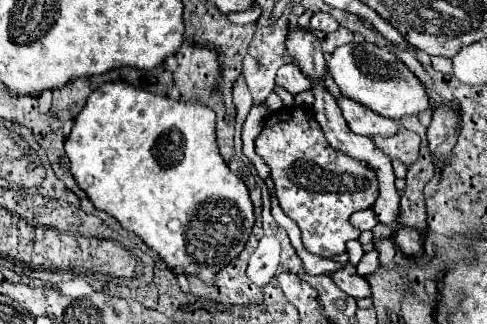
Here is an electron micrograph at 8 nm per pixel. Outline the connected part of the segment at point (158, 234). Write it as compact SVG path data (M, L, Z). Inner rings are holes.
M117 80L117 82L105 82L103 86L99 86L89 98L85 108L79 112L79 116L75 118L75 126L69 134L69 138L65 140L65 152L69 156L71 162L71 172L77 180L77 184L87 192L91 204L111 216L115 216L121 226L129 232L135 232L149 248L153 248L165 262L169 268L173 268L175 272L185 272L185 274L195 274L199 276L203 282L211 284L215 274L227 266L243 248L245 242L251 234L251 228L255 224L255 216L253 216L253 204L249 198L249 190L243 182L243 178L237 172L231 172L229 166L225 164L223 156L219 154L217 142L215 142L215 112L205 106L199 100L173 100L169 96L159 96L159 94L151 94L145 92L137 86L131 86L129 82Z

